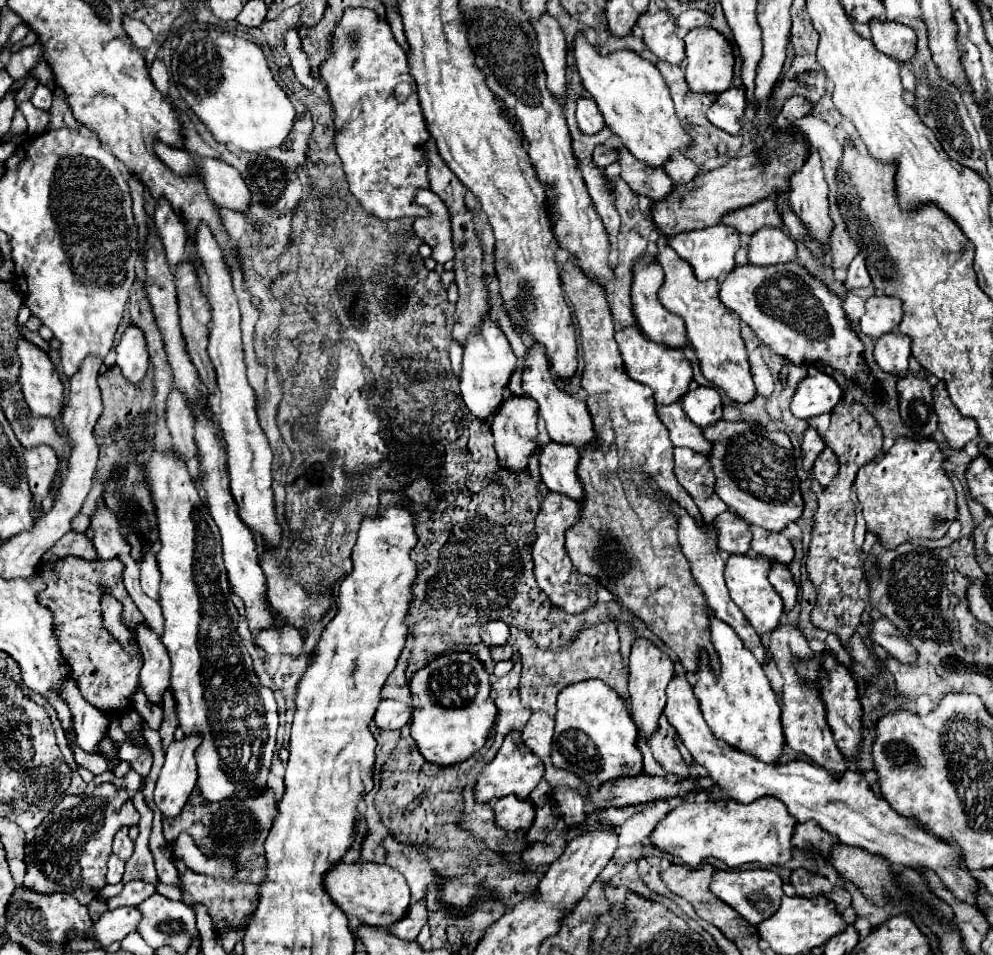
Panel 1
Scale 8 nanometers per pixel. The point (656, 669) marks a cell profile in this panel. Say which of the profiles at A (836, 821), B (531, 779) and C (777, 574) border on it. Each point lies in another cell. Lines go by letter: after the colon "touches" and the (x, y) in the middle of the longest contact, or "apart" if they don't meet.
A: touches (666, 694)
B: apart
C: apart

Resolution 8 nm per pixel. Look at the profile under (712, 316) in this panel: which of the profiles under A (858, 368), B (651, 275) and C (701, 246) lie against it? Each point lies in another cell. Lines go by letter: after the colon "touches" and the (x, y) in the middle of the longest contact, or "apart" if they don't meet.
A: touches (726, 306)
B: touches (665, 306)
C: touches (688, 264)

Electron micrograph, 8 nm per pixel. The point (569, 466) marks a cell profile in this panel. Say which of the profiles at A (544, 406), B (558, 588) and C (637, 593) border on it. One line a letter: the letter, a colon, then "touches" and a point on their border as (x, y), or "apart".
A: touches (567, 444)
B: touches (563, 494)
C: touches (579, 478)

